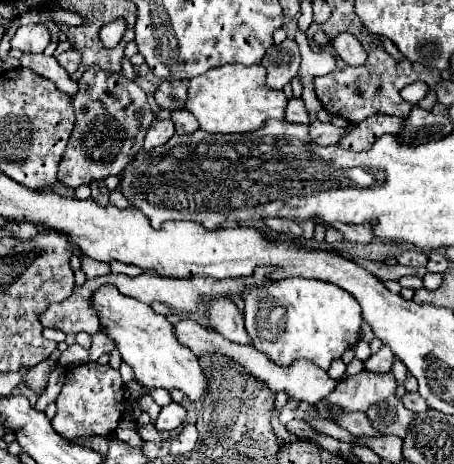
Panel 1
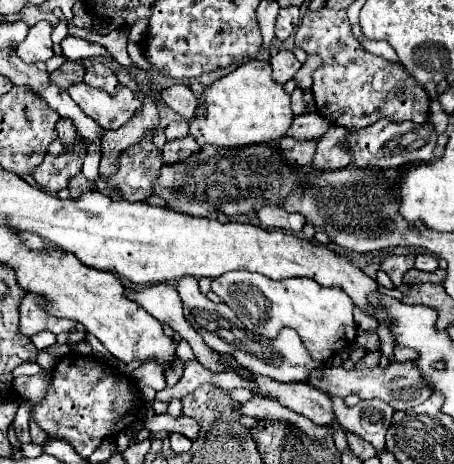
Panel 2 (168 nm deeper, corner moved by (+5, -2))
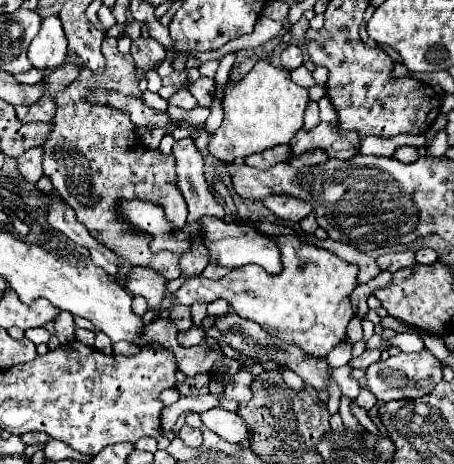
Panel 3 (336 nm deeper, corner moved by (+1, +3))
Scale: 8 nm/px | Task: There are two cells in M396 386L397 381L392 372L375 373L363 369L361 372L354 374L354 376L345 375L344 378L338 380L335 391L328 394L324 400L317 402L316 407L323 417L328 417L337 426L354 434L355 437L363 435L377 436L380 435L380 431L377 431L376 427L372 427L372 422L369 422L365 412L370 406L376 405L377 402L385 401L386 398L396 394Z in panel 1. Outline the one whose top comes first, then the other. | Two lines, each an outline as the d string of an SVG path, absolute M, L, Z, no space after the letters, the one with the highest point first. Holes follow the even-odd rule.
M363 369L354 376L338 380L335 391L317 402L318 412L328 417L326 403L341 406L342 410L367 412L370 406L385 401L395 393L397 381L392 372L375 373Z
M326 403L326 408L328 409L328 419L343 430L354 434L355 437L380 435L380 431L377 431L376 427L372 427L372 422L369 422L365 412L342 410L341 406L332 403Z

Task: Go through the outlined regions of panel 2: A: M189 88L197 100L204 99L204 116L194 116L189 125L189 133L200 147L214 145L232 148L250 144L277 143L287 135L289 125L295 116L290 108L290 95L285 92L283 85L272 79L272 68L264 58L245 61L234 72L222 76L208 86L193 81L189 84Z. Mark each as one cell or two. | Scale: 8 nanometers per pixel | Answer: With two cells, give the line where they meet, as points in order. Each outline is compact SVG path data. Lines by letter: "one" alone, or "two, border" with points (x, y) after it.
A: one

